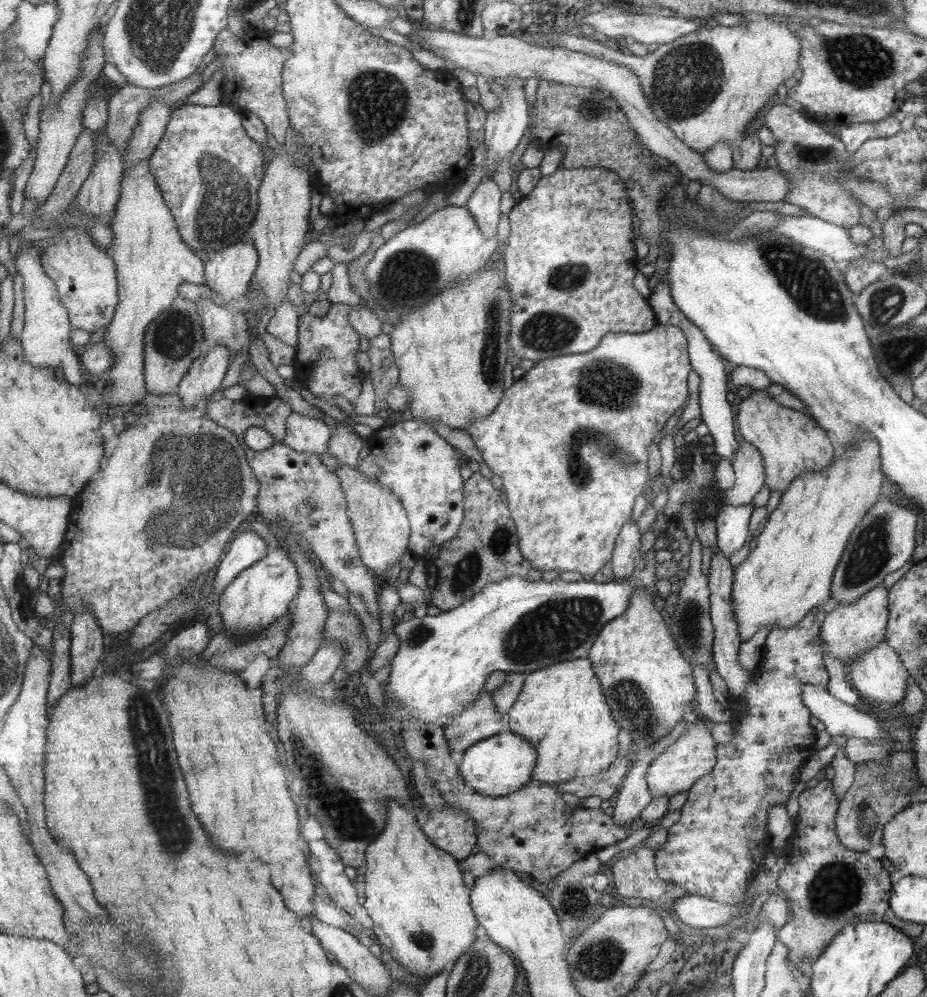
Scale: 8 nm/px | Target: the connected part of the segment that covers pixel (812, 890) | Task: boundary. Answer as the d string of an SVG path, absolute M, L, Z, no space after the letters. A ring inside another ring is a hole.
M822 779L812 788L805 788L798 795L798 813L792 834L782 849L786 864L776 880L778 892L785 898L788 911L783 926L776 930L776 938L787 947L789 965L798 968L803 959L814 961L829 946L837 931L846 924L860 922L873 922L883 920L883 913L887 911L887 898L889 890L889 874L883 870L877 857L869 856L866 852L855 852L845 848L839 841L835 832L835 819L837 814L837 797L831 790L831 782Z

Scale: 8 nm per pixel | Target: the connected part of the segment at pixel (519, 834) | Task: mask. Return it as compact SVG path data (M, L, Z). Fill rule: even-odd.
M402 720L400 727L400 736L405 744L407 755L412 761L424 763L425 773L429 779L433 779L433 785L439 790L440 797L451 807L463 809L467 815L472 817L476 826L476 846L480 849L479 852L491 857L496 865L511 869L515 873L518 872L524 878L533 879L536 885L553 880L559 872L569 868L578 858L583 858L591 853L598 854L599 850L607 846L614 848L614 845L625 840L629 832L637 825L631 823L629 827L622 828L615 824L611 816L606 815L599 808L584 809L582 806L575 805L573 807L573 832L569 834L569 806L561 800L561 794L553 794L553 788L543 786L541 781L537 782L531 778L519 791L505 796L475 794L471 787L463 784L461 775L457 773L458 765L450 758L450 749L443 737L440 724L434 726L420 724L416 720Z

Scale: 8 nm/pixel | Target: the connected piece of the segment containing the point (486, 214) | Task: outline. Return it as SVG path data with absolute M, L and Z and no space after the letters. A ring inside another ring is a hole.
M492 178L479 180L475 189L467 199L465 209L475 218L478 230L486 240L495 238L499 220L499 197L501 190L495 185Z

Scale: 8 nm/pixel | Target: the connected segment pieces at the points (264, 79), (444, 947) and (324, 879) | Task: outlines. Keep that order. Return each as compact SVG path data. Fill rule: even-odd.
M225 28L217 34L213 49L215 51L214 59L220 58L221 60L220 68L223 80L219 91L221 91L223 104L233 108L247 109L249 112L253 111L253 114L259 117L259 120L265 125L266 132L271 134L273 140L283 144L289 123L281 74L284 72L284 63L293 52L287 47L275 48L265 42L259 44L259 38L245 42L245 28L240 37Z
M391 799L385 803L388 804L388 817L384 831L369 843L367 850L363 906L372 920L372 932L378 944L385 947L412 976L433 976L448 964L453 964L465 948L475 942L475 916L469 908L469 898L465 894L456 857L437 848L413 822L414 817L409 816L409 812L403 810L399 803Z
M323 839L309 841L309 854L319 866L316 873L319 884L325 887L330 900L351 916L357 897L351 881L343 875L344 866L339 855Z

